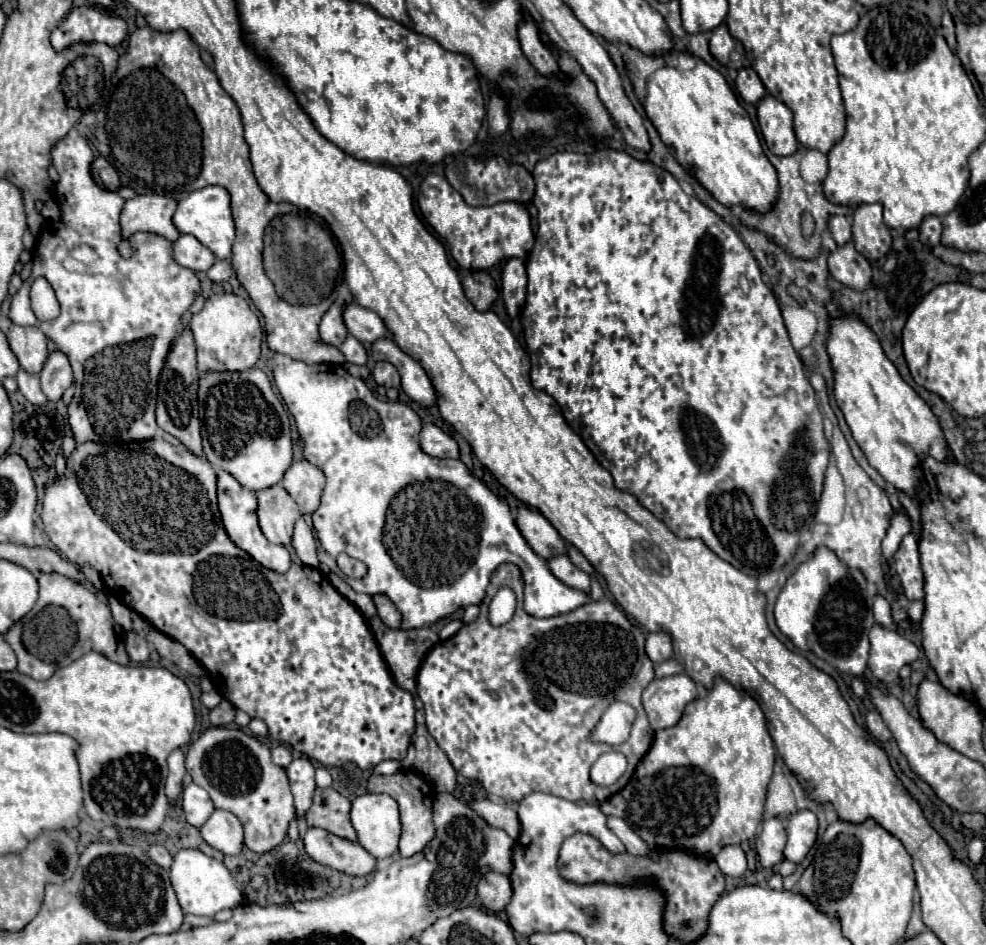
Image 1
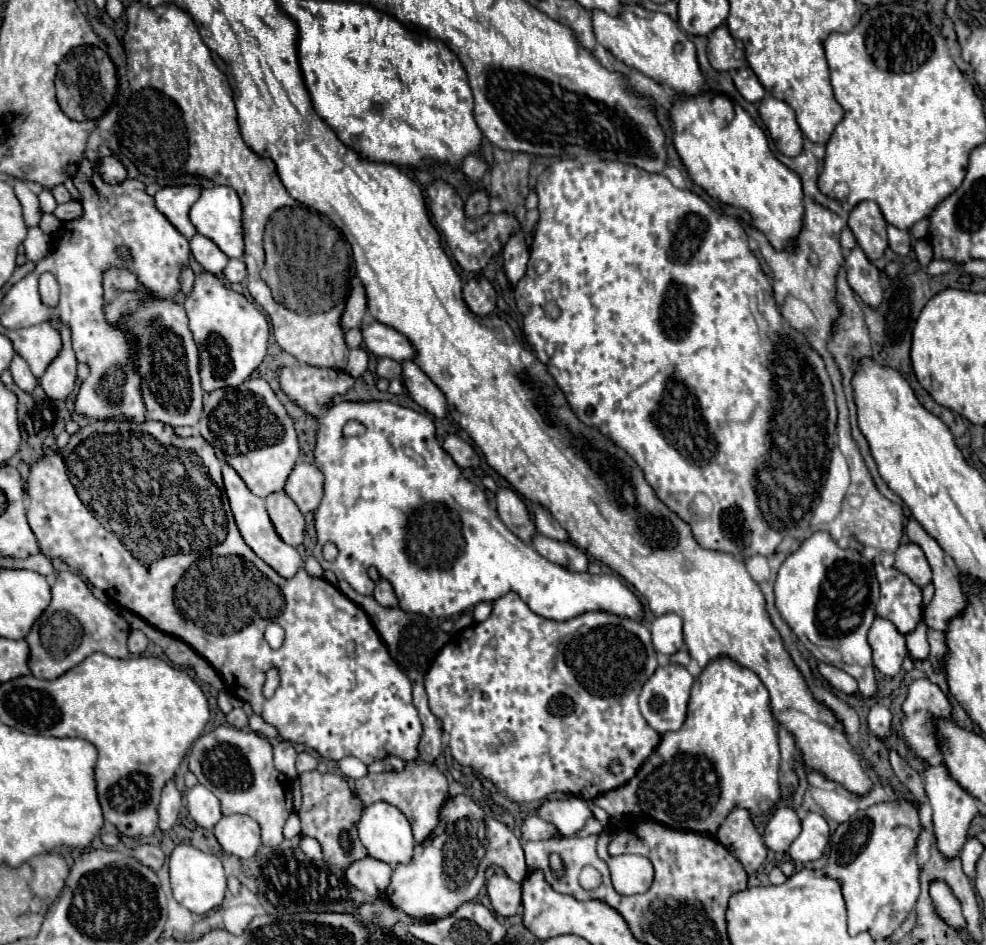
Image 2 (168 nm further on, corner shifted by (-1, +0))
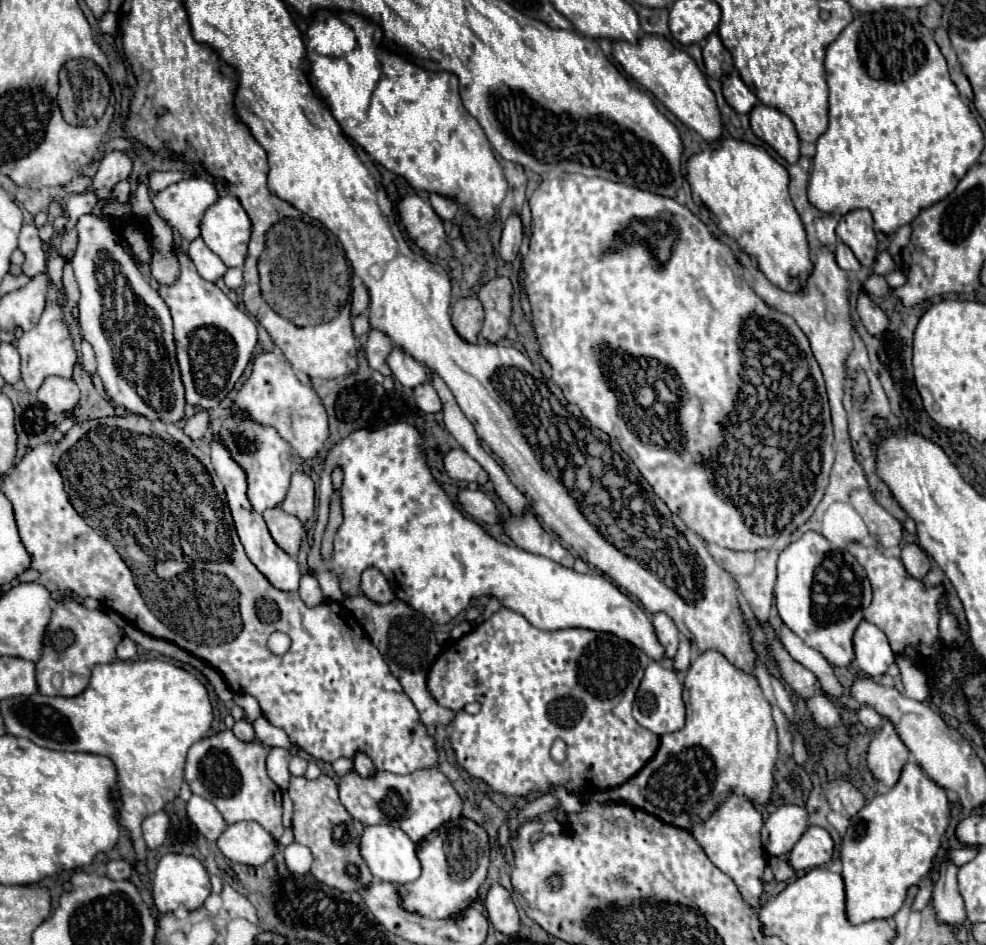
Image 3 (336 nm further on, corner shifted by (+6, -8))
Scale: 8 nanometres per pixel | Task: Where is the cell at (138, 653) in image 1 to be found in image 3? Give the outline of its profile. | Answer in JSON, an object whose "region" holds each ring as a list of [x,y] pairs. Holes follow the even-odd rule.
{"region":[[[125,636],[119,642],[119,646],[117,646],[117,656],[119,656],[119,660],[131,660],[131,658],[135,658],[137,656],[137,644],[131,638]]]}

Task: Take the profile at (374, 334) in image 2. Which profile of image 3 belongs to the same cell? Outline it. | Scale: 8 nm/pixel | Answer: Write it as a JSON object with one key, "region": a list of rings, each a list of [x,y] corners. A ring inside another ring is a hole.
{"region":[[[393,348],[389,352],[387,366],[391,368],[393,376],[407,388],[415,388],[417,384],[423,384],[427,380],[427,368],[405,354],[401,348]]]}

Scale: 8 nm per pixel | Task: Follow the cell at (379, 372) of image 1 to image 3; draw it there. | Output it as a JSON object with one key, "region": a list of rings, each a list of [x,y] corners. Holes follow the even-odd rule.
{"region":[[[371,330],[367,336],[367,344],[365,344],[365,352],[367,352],[367,360],[369,366],[377,372],[381,372],[383,376],[391,376],[387,364],[385,364],[385,356],[391,352],[393,342],[389,336],[385,336],[379,330]]]}

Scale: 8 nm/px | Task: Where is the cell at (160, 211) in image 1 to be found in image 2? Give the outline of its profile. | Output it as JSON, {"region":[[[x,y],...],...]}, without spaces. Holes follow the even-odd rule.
{"region":[[[186,184],[186,186],[164,186],[156,192],[156,208],[170,220],[170,224],[184,234],[188,240],[196,234],[194,224],[190,222],[190,208],[200,198],[200,184]]]}

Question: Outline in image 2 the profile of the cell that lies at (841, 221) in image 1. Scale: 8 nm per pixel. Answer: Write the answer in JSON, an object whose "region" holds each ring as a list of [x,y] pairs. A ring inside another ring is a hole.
{"region":[[[844,228],[842,230],[842,234],[840,234],[840,246],[842,246],[842,250],[848,254],[852,248],[856,248],[856,238],[854,238],[854,234],[852,234],[852,230],[850,228]]]}

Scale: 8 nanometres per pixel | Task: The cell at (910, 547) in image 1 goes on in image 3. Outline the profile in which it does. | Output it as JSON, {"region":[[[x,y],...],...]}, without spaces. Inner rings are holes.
{"region":[[[907,544],[901,550],[901,562],[903,562],[905,570],[907,570],[907,576],[911,576],[915,580],[921,580],[931,568],[929,556],[917,544]]]}

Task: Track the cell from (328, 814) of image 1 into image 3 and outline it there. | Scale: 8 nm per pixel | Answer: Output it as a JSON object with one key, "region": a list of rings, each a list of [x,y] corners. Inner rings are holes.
{"region":[[[321,774],[317,780],[307,778],[291,778],[289,796],[293,800],[293,832],[295,842],[307,846],[313,852],[313,866],[311,874],[329,884],[331,888],[337,888],[341,892],[353,892],[365,888],[373,880],[367,864],[359,856],[359,838],[363,832],[363,824],[351,818],[351,814],[343,808],[337,794],[337,784],[327,776]],[[341,826],[341,830],[335,830]]]}

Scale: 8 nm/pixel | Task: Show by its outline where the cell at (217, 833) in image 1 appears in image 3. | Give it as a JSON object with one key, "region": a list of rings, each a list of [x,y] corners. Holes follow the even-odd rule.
{"region":[[[235,822],[217,838],[217,848],[233,862],[259,866],[273,856],[275,842],[257,822]]]}

